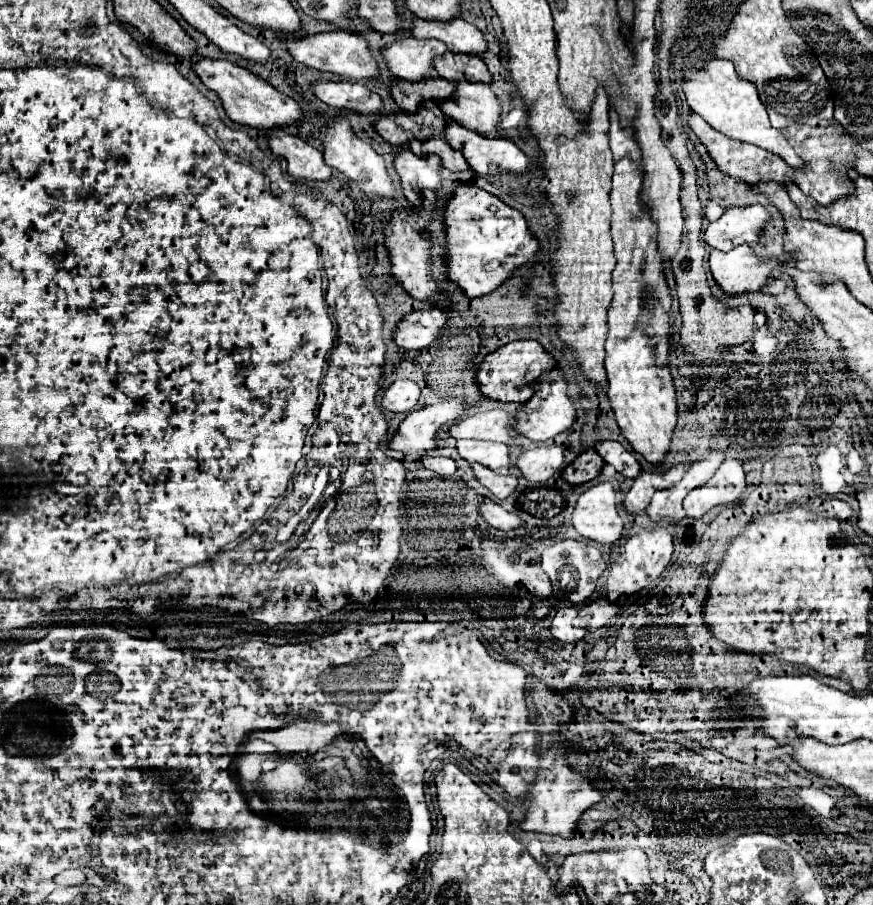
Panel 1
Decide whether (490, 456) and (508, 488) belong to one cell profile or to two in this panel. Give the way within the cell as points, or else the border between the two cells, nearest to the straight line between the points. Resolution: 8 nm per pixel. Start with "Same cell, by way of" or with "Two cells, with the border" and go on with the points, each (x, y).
Two cells, with the border (471, 464), (482, 464), (483, 466), (490, 468), (491, 470), (493, 470), (493, 472), (496, 472), (497, 474), (510, 475), (512, 473)

